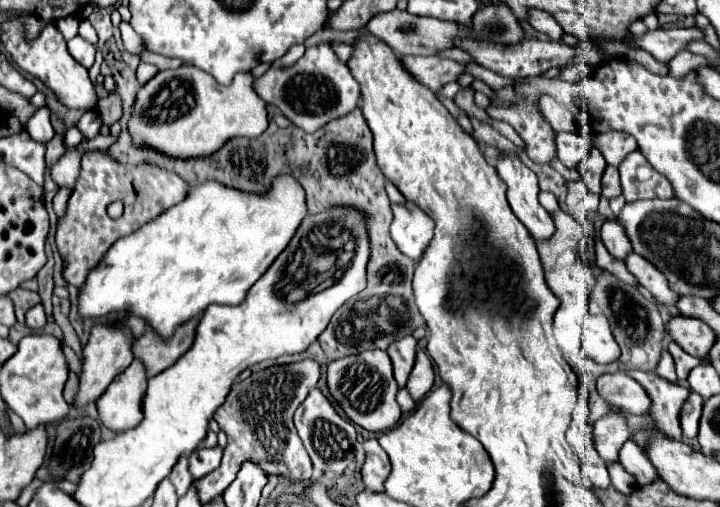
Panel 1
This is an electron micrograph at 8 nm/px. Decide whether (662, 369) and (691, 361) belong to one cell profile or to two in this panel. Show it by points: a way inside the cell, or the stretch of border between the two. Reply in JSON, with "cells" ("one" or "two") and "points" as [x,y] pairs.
{"cells":"two","points":[[667,348],[668,353],[672,356],[672,361],[674,361],[678,380]]}

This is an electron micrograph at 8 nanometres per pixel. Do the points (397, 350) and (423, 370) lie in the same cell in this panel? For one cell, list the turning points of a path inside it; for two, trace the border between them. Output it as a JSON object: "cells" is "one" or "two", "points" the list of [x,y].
{"cells":"two","points":[[406,388],[408,377],[411,373],[411,370],[413,369],[418,349]]}

